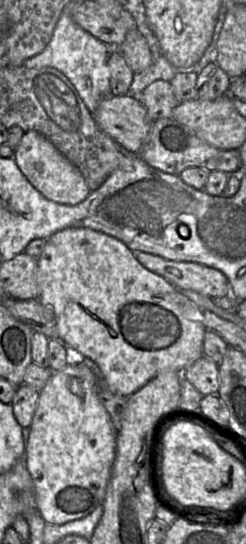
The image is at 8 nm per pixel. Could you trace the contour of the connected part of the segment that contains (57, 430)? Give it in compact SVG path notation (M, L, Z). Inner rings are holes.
M82 364L53 371L39 393L25 445L37 509L46 523L65 524L101 505L116 454L117 430L97 396L96 377Z

